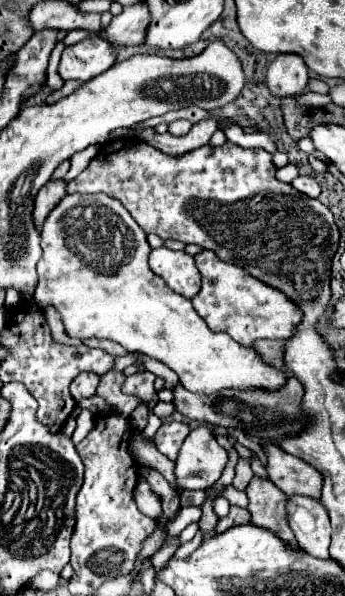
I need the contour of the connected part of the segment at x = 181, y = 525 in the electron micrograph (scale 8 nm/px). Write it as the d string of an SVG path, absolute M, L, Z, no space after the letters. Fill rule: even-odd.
M190 506L190 508L180 508L180 510L176 512L176 516L166 524L166 540L178 536L188 524L198 522L198 520L200 520L200 508L194 508L194 506Z

